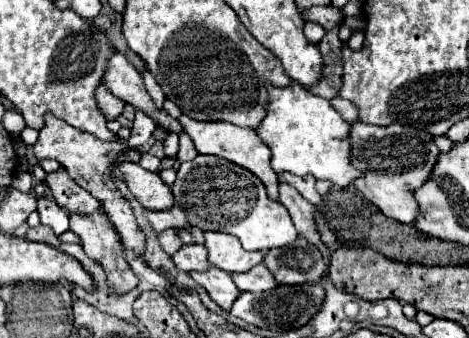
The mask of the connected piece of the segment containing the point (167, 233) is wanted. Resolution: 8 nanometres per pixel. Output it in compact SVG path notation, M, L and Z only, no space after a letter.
M165 229L165 231L161 231L161 233L157 235L157 239L159 239L159 243L161 243L161 247L165 249L167 255L173 255L173 253L183 245L181 239L175 235L173 229Z

